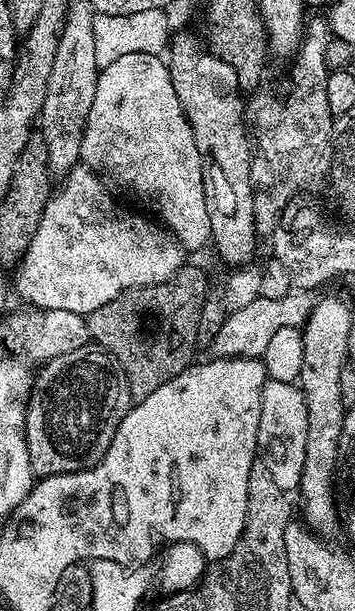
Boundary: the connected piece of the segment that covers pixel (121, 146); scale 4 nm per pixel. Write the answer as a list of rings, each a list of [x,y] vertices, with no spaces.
[[[131,52],[115,64],[100,67],[95,84],[95,101],[87,116],[83,132],[81,162],[94,170],[110,187],[122,190],[141,202],[146,202],[152,213],[167,227],[170,234],[186,251],[197,250],[211,238],[211,216],[207,216],[207,196],[203,188],[203,164],[191,124],[175,96],[169,68],[164,57],[143,52]]]

